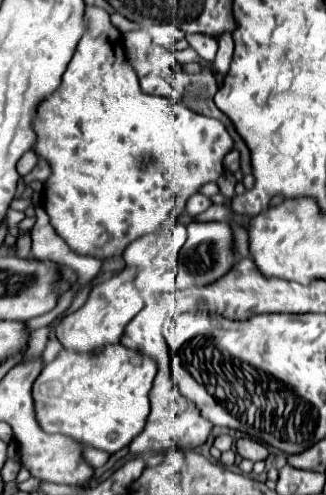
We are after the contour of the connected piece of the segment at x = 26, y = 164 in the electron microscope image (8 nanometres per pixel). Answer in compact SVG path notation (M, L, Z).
M28 151L24 157L20 157L20 163L16 165L16 169L18 169L18 175L20 175L20 177L28 175L28 173L34 169L36 161L38 161L38 157L36 157L36 153L34 153L34 151Z

